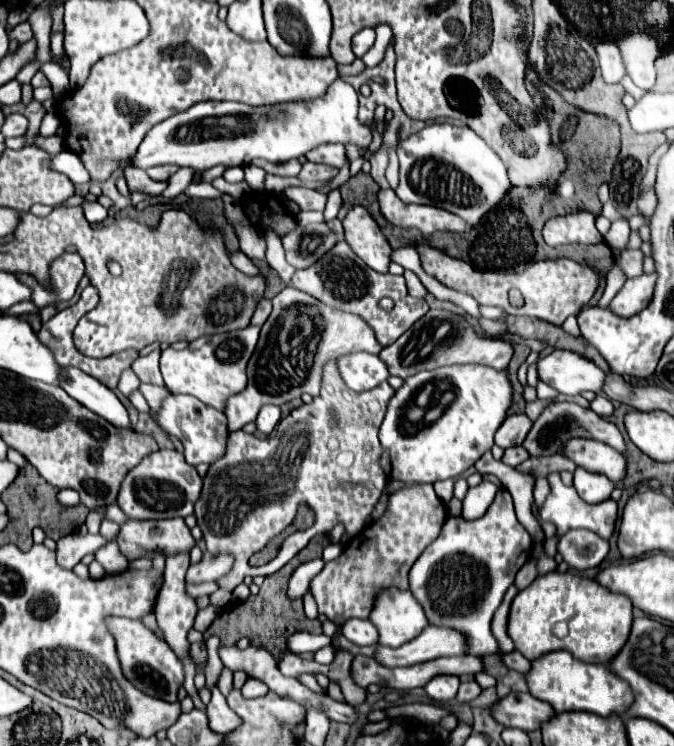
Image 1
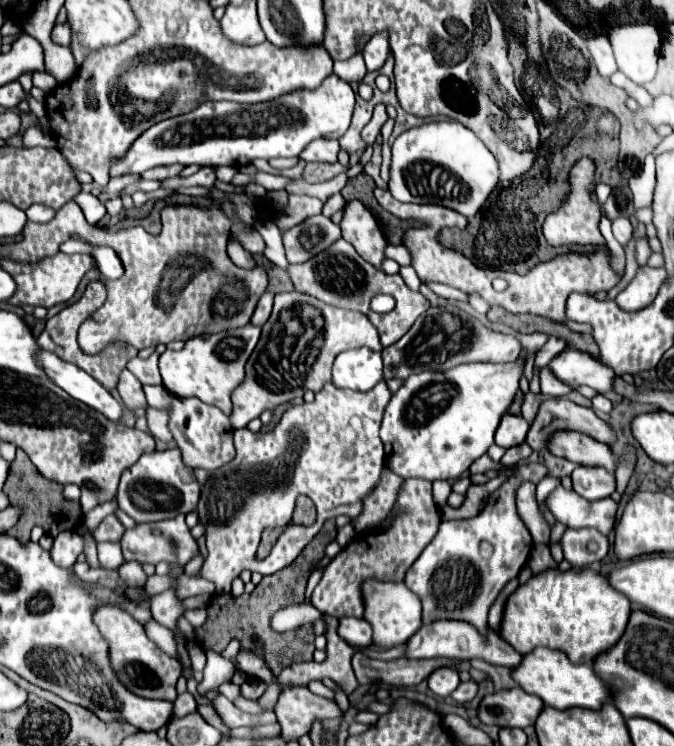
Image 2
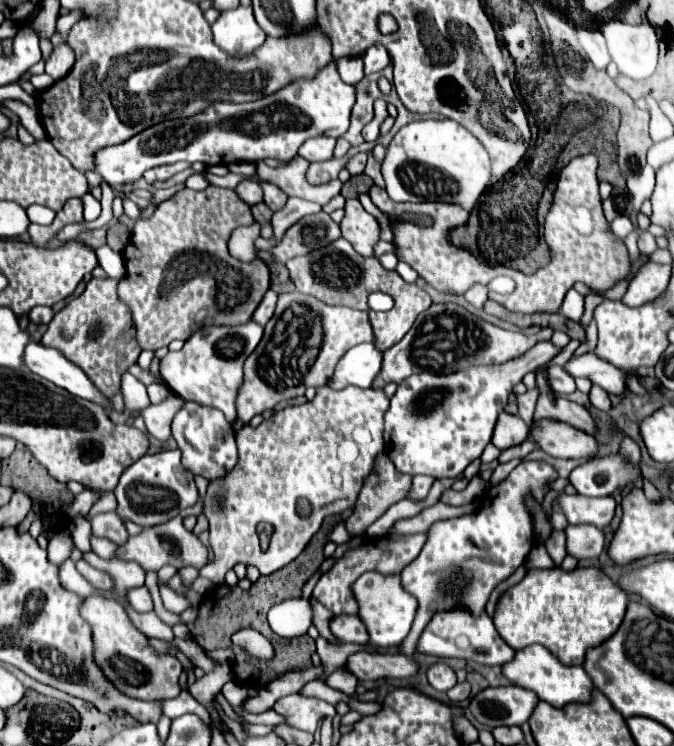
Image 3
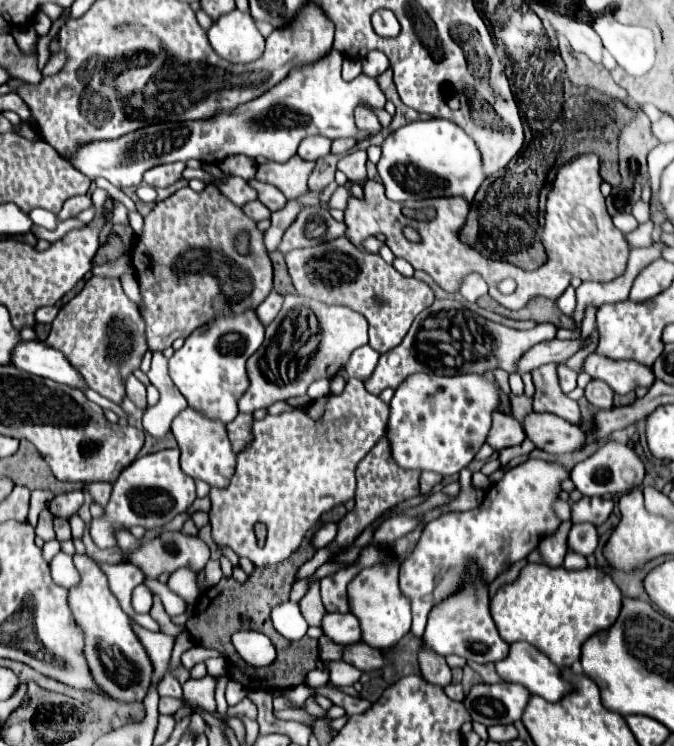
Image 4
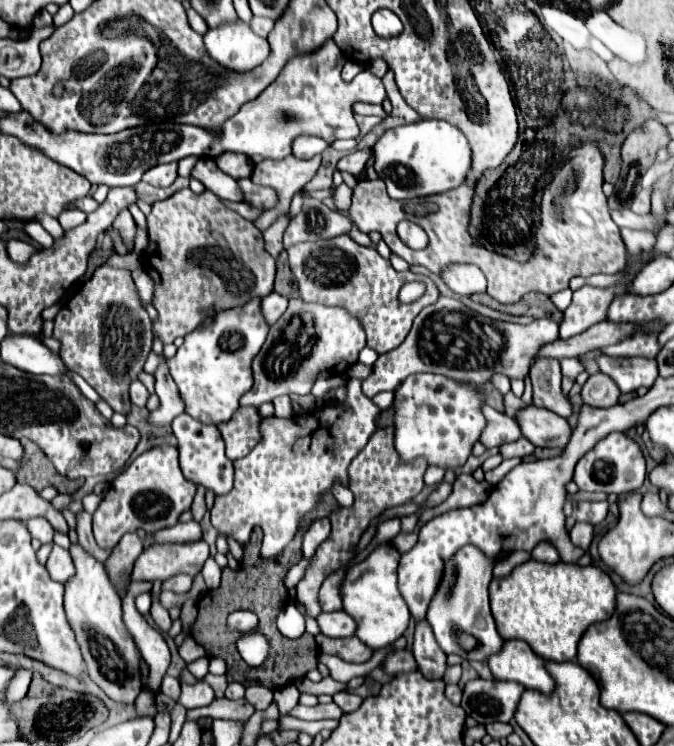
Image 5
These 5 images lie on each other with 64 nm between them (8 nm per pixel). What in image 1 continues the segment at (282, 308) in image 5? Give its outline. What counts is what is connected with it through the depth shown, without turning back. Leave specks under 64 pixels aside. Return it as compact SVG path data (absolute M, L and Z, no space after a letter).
M262 298L258 308L256 308L256 312L254 312L254 316L252 316L252 324L254 326L262 326L268 320L270 312L272 312L272 302L268 298Z

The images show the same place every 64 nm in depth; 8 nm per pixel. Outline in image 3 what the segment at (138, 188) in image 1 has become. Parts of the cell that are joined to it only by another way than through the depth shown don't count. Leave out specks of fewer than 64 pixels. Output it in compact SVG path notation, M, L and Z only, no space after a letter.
M197 173L197 174L191 175L187 179L187 181L185 181L185 186L192 190L202 191L209 186L209 183L202 174Z

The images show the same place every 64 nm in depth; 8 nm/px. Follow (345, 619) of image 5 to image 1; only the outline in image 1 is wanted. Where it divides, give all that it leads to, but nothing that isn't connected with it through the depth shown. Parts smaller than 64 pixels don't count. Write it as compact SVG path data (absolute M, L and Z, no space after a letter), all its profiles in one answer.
M346 620L342 626L342 634L358 646L370 646L378 642L378 630L370 620Z

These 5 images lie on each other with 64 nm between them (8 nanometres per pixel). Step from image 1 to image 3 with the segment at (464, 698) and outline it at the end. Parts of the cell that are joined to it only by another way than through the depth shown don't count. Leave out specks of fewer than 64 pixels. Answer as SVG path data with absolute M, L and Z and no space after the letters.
M464 682L464 684L456 684L456 686L450 688L446 694L448 694L448 698L450 698L452 702L468 700L468 698L470 698L470 684L468 684L468 682Z

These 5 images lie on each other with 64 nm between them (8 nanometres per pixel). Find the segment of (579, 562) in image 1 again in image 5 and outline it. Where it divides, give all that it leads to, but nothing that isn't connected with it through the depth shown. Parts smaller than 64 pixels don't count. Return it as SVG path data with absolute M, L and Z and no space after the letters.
M576 522L574 528L570 530L570 540L572 540L572 544L580 546L582 550L588 550L588 546L592 542L592 524Z

